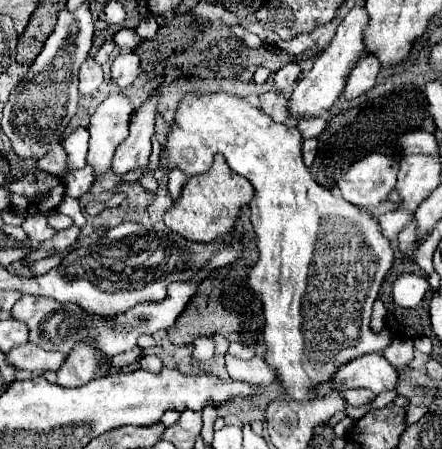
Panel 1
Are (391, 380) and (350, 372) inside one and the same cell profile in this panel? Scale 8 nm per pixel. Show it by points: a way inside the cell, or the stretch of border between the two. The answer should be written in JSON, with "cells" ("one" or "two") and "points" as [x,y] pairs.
{"cells":"one","points":[[372,366]]}

